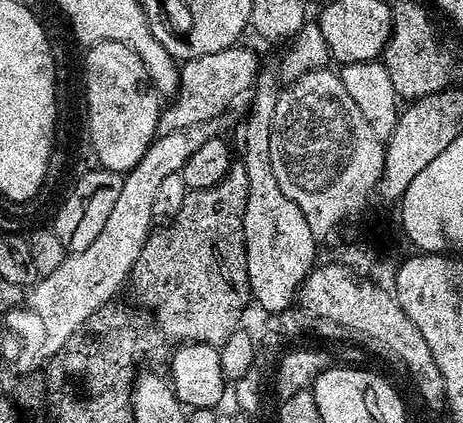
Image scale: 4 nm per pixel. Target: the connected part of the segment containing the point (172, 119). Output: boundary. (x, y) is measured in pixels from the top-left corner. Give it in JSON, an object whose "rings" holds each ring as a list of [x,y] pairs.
{"rings":[[[236,44],[221,52],[209,52],[192,57],[192,62],[182,63],[179,71],[179,89],[175,91],[171,102],[162,107],[159,115],[160,135],[177,132],[203,120],[211,120],[228,113],[231,105],[254,87],[259,77],[261,63],[259,58],[244,44]]]}

